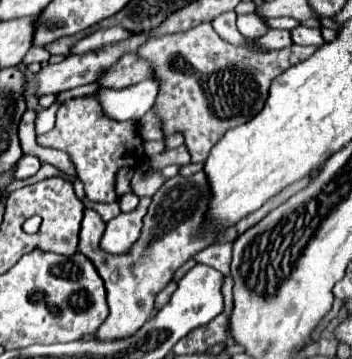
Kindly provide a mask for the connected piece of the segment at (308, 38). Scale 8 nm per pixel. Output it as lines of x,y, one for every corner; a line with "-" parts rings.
303,25
291,29
291,39
297,41
299,45
317,45
317,47
321,47
325,43
319,29
311,29
311,27
303,27

